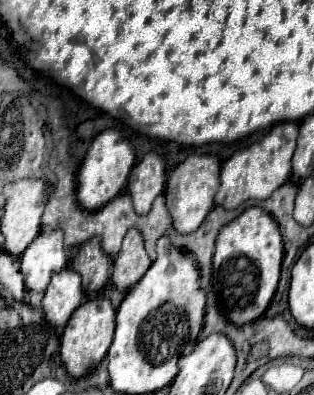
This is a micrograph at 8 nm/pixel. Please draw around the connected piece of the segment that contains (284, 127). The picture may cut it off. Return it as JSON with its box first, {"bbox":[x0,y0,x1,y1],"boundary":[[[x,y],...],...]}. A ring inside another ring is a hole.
{"bbox":[215,123,297,211],"boundary":[[[279,123],[261,141],[233,153],[221,167],[221,185],[215,195],[215,205],[233,211],[249,199],[271,197],[271,193],[279,189],[283,181],[287,181],[291,175],[291,159],[295,147],[297,147],[297,123]]]}

